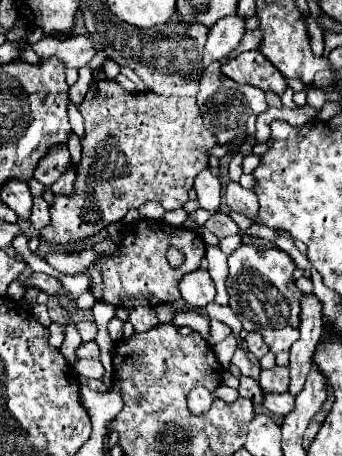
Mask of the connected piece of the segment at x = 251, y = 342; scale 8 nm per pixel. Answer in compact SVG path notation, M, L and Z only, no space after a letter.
M249 333L249 335L245 337L245 343L247 343L249 351L255 355L255 359L261 359L261 357L269 351L269 347L267 347L267 343L263 341L263 335L261 335L261 333Z

